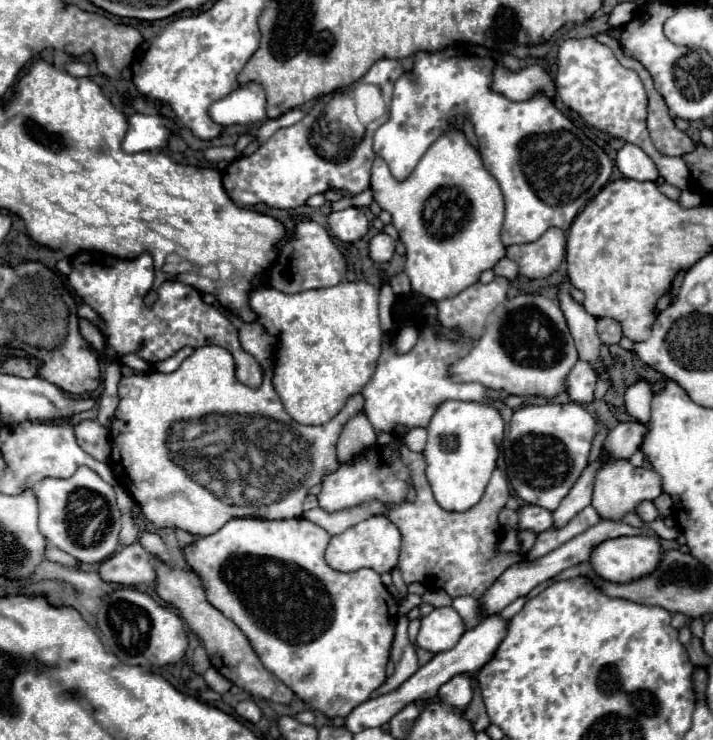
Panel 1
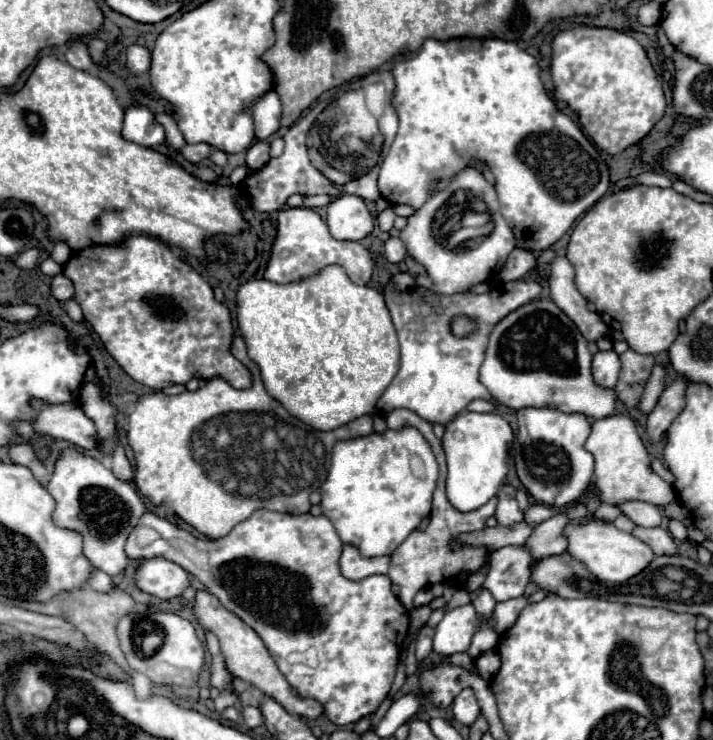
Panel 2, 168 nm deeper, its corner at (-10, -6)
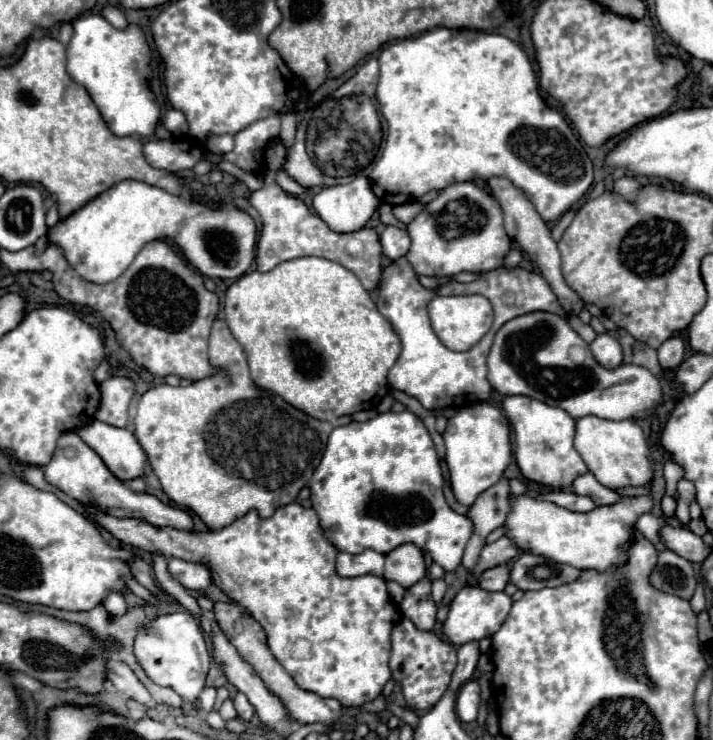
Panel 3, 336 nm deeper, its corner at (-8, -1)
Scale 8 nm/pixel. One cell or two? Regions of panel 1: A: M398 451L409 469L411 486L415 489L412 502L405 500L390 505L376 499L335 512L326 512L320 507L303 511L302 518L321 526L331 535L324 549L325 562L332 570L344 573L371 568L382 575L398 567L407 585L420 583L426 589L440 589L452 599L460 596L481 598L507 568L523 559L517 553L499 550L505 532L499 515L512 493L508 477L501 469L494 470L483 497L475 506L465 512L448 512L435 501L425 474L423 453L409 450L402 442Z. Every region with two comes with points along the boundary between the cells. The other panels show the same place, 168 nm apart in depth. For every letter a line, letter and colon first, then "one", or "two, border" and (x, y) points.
A: two, border (331, 535), (369, 516), (385, 516), (398, 529), (401, 536), (396, 566)

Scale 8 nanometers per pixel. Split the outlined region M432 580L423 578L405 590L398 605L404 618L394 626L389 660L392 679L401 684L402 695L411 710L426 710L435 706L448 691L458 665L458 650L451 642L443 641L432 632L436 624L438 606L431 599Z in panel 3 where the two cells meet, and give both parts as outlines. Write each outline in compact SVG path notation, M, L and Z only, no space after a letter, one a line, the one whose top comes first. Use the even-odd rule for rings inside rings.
M423 578L405 590L405 596L398 605L404 618L409 620L421 631L432 632L436 624L438 606L431 599L432 580Z
M402 618L394 626L389 660L392 679L401 684L402 695L411 710L426 710L435 706L448 691L454 670L458 665L458 650L451 642L443 641L433 632L421 631L409 620Z

